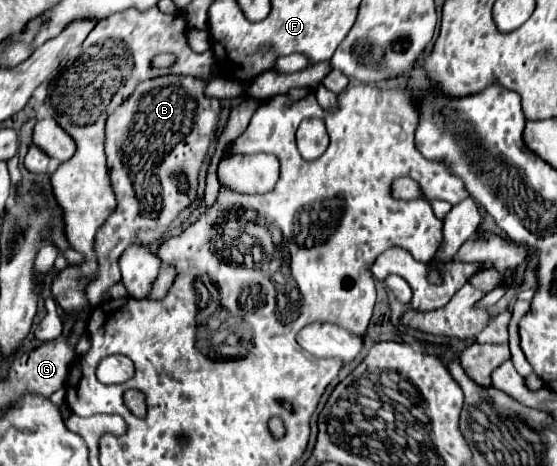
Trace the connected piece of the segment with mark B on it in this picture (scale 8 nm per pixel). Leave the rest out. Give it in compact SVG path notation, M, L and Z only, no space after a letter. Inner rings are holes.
M165 75L141 83L135 93L123 101L107 121L107 165L117 193L115 215L103 223L95 239L98 256L98 295L91 295L94 281L85 288L93 308L102 296L121 281L119 258L135 243L139 229L165 229L197 197L199 171L205 163L207 149L215 139L221 103L207 97L205 81L185 75Z

